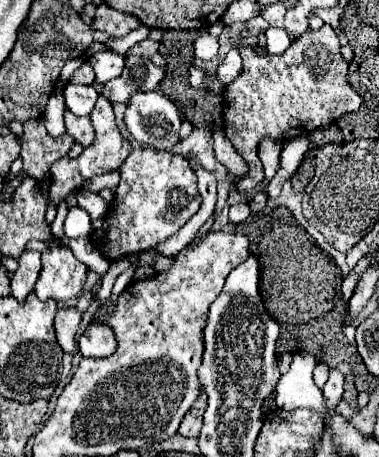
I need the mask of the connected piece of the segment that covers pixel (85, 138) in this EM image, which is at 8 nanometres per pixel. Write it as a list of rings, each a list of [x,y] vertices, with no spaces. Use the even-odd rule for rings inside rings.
[[[68,109],[64,112],[64,121],[68,133],[74,135],[75,140],[84,148],[94,141],[94,127],[89,116],[76,116]]]

